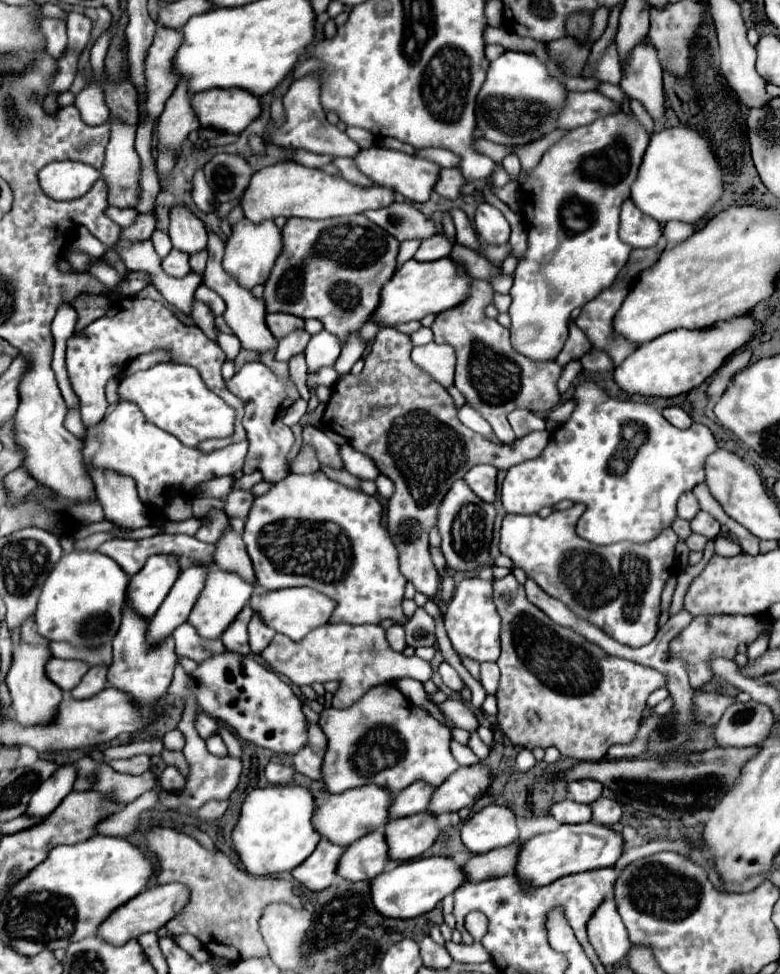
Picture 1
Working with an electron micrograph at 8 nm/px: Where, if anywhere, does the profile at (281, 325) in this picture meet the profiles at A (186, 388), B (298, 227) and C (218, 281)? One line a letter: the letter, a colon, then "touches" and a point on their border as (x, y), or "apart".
A: apart
B: touches (286, 312)
C: touches (268, 329)

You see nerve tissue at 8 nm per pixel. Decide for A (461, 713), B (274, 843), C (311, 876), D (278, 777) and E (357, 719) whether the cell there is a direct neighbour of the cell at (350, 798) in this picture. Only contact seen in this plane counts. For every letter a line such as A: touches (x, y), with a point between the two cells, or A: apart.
A: apart
B: touches (313, 822)
C: touches (334, 842)
D: apart
E: touches (362, 785)

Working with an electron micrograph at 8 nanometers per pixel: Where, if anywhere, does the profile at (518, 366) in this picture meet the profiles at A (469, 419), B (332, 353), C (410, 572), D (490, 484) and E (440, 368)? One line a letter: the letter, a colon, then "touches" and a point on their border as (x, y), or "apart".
A: touches (482, 416)
B: apart
C: touches (503, 442)
D: apart
E: touches (455, 356)

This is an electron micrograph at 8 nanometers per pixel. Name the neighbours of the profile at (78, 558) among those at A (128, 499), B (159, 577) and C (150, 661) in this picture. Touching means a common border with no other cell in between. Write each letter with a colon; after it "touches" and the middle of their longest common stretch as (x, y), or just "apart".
A: apart
B: touches (126, 589)
C: touches (120, 623)

